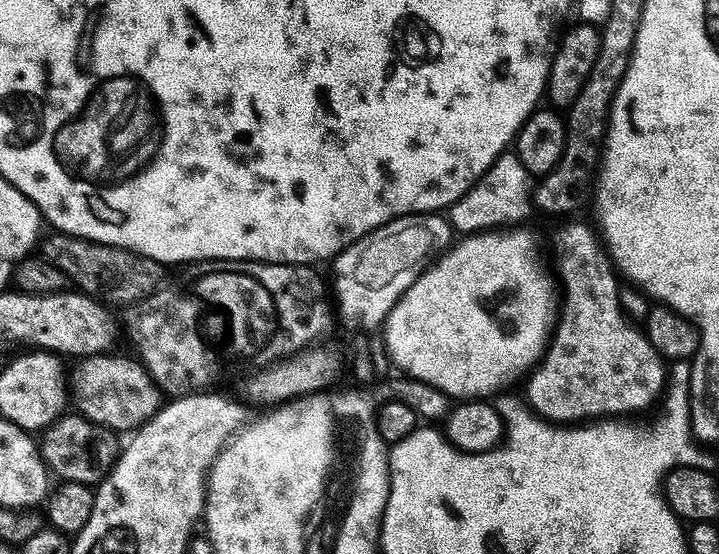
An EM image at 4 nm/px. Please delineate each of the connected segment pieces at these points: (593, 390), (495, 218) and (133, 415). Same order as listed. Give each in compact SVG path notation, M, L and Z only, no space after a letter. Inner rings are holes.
M568 224L556 232L555 271L562 289L562 303L558 308L554 335L544 355L540 357L538 366L527 373L528 385L523 392L528 407L537 416L557 426L576 426L581 422L596 422L601 418L631 417L628 416L631 412L640 412L650 407L656 399L661 399L670 376L665 358L648 340L646 332L639 327L635 328L637 325L629 319L620 304L622 284L617 269L604 240L598 235L597 229L592 228L584 224Z
M514 152L504 153L458 202L452 204L448 210L448 221L457 233L465 235L511 225L508 223L518 222L532 211L531 190L532 175L525 164Z
M96 353L94 355L81 357L71 374L68 376L70 396L72 394L75 408L79 415L86 417L94 424L102 425L112 431L123 434L124 431L132 432L151 419L162 405L162 393L153 378L145 370L142 363L133 357L114 356L114 353Z

